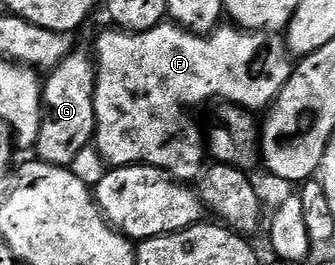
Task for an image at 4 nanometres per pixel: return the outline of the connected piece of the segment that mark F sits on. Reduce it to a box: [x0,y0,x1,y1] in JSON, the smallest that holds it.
[94,22,294,182]

